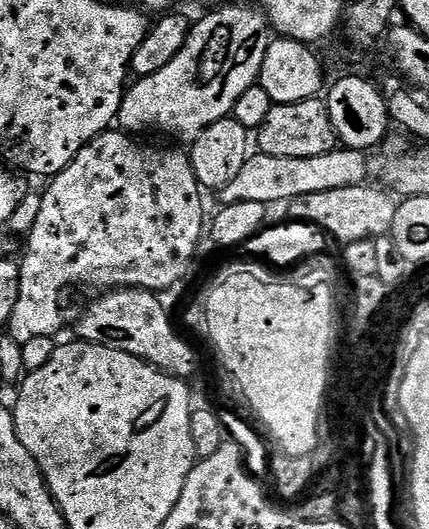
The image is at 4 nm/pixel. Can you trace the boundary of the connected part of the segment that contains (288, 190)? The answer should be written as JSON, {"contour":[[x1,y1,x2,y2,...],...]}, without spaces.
{"contour":[[337,147,326,155,314,155,314,159,278,159,278,155,253,152,242,171,224,188,219,190,221,206,234,203,262,203,275,207,279,201,290,203,295,197,315,195,318,191,338,191,338,187,354,187,365,184,368,177,367,152]]}

